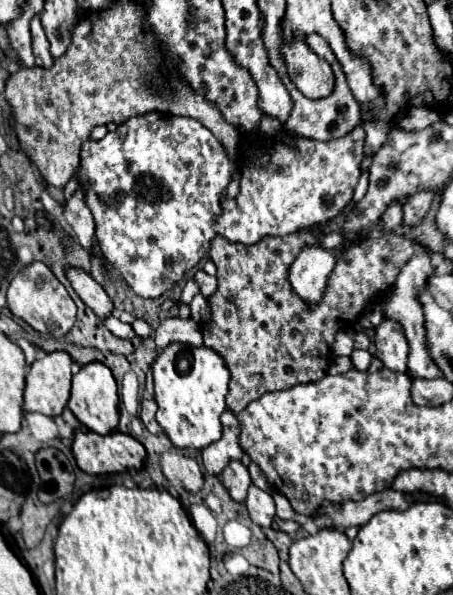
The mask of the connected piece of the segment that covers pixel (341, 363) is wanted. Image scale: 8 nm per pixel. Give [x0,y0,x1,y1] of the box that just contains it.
[329,357,351,375]

